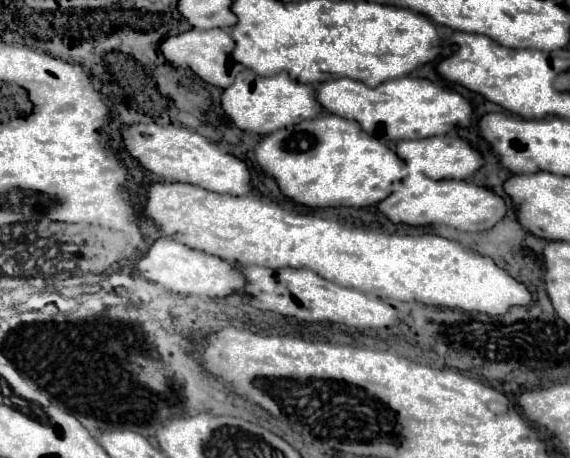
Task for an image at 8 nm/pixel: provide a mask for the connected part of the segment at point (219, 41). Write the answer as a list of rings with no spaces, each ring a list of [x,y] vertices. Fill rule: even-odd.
[[[191,29],[187,33],[169,37],[161,43],[161,53],[165,55],[165,59],[173,65],[187,65],[191,67],[201,79],[205,79],[207,83],[215,85],[215,87],[229,87],[235,79],[235,75],[243,69],[241,63],[233,61],[233,49],[235,49],[235,41],[231,39],[231,35],[223,29],[209,29],[209,31],[201,31],[201,29]]]

